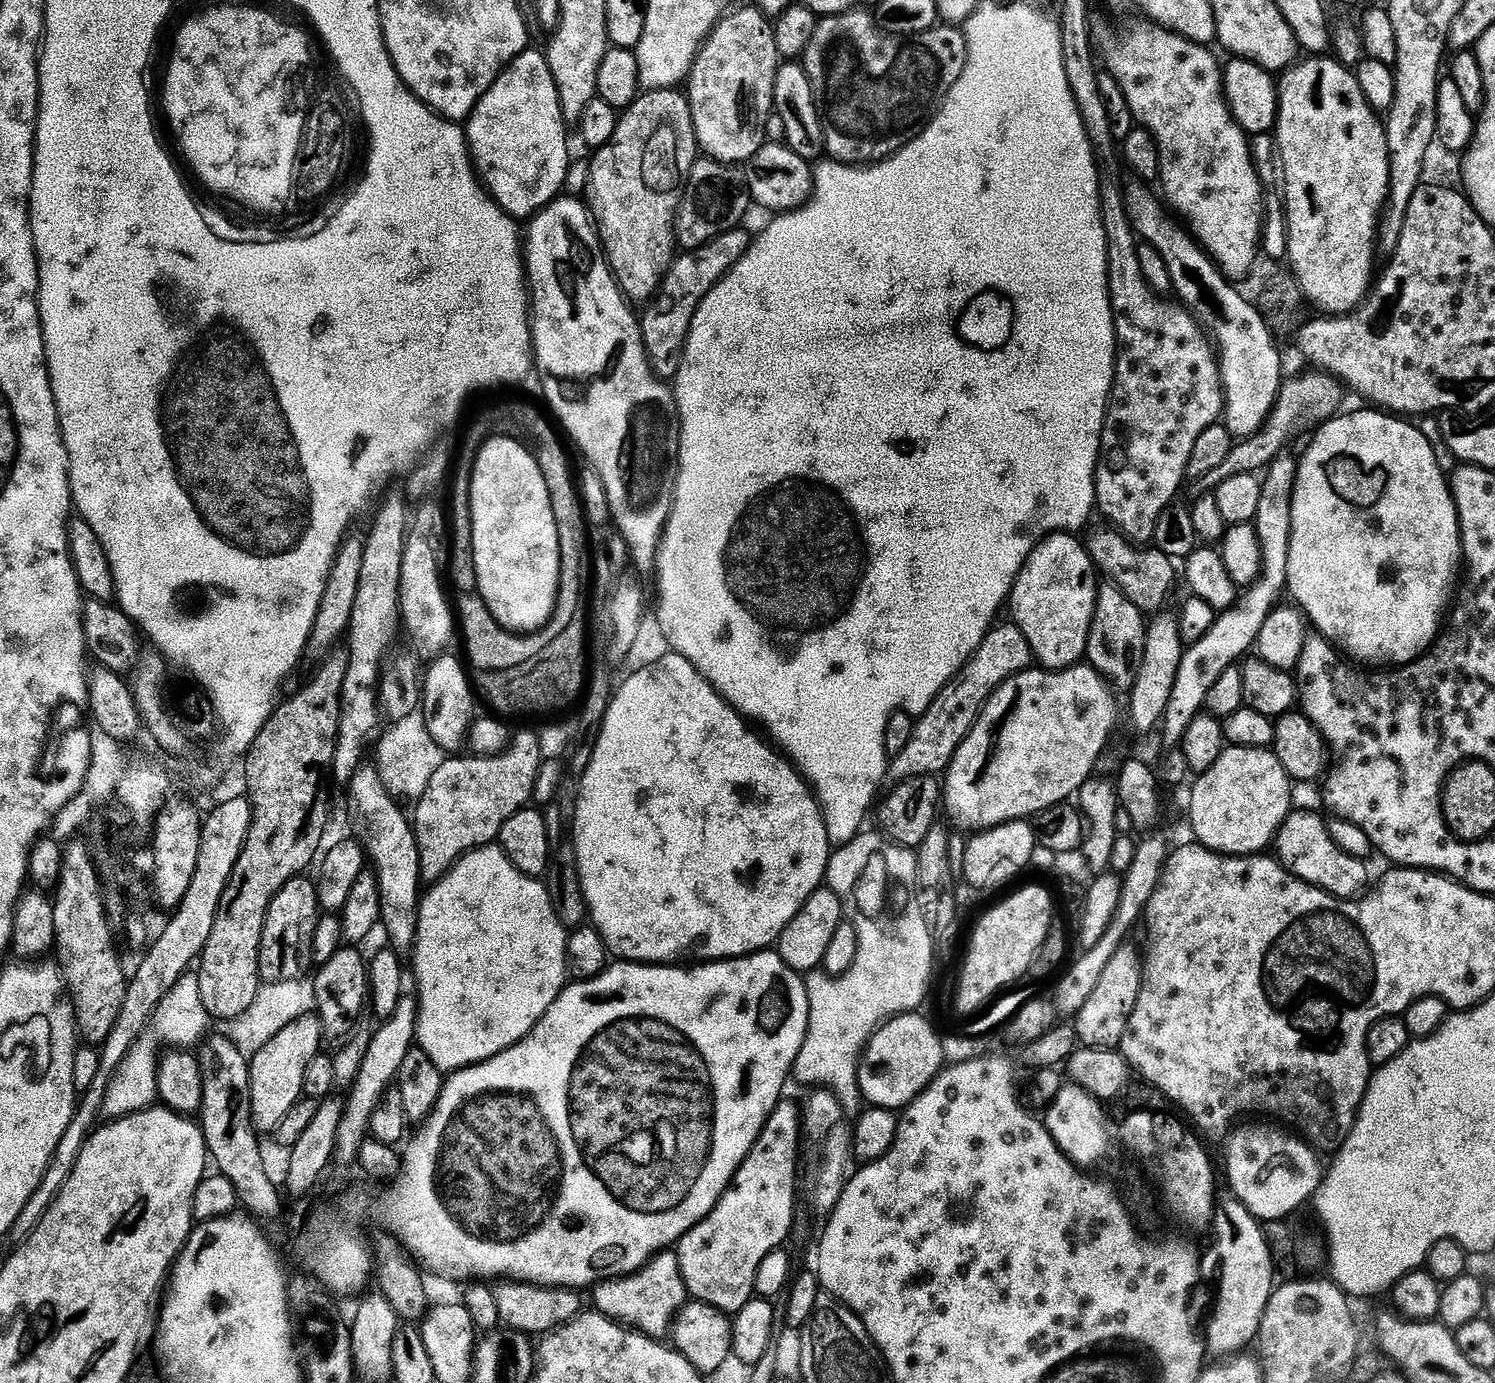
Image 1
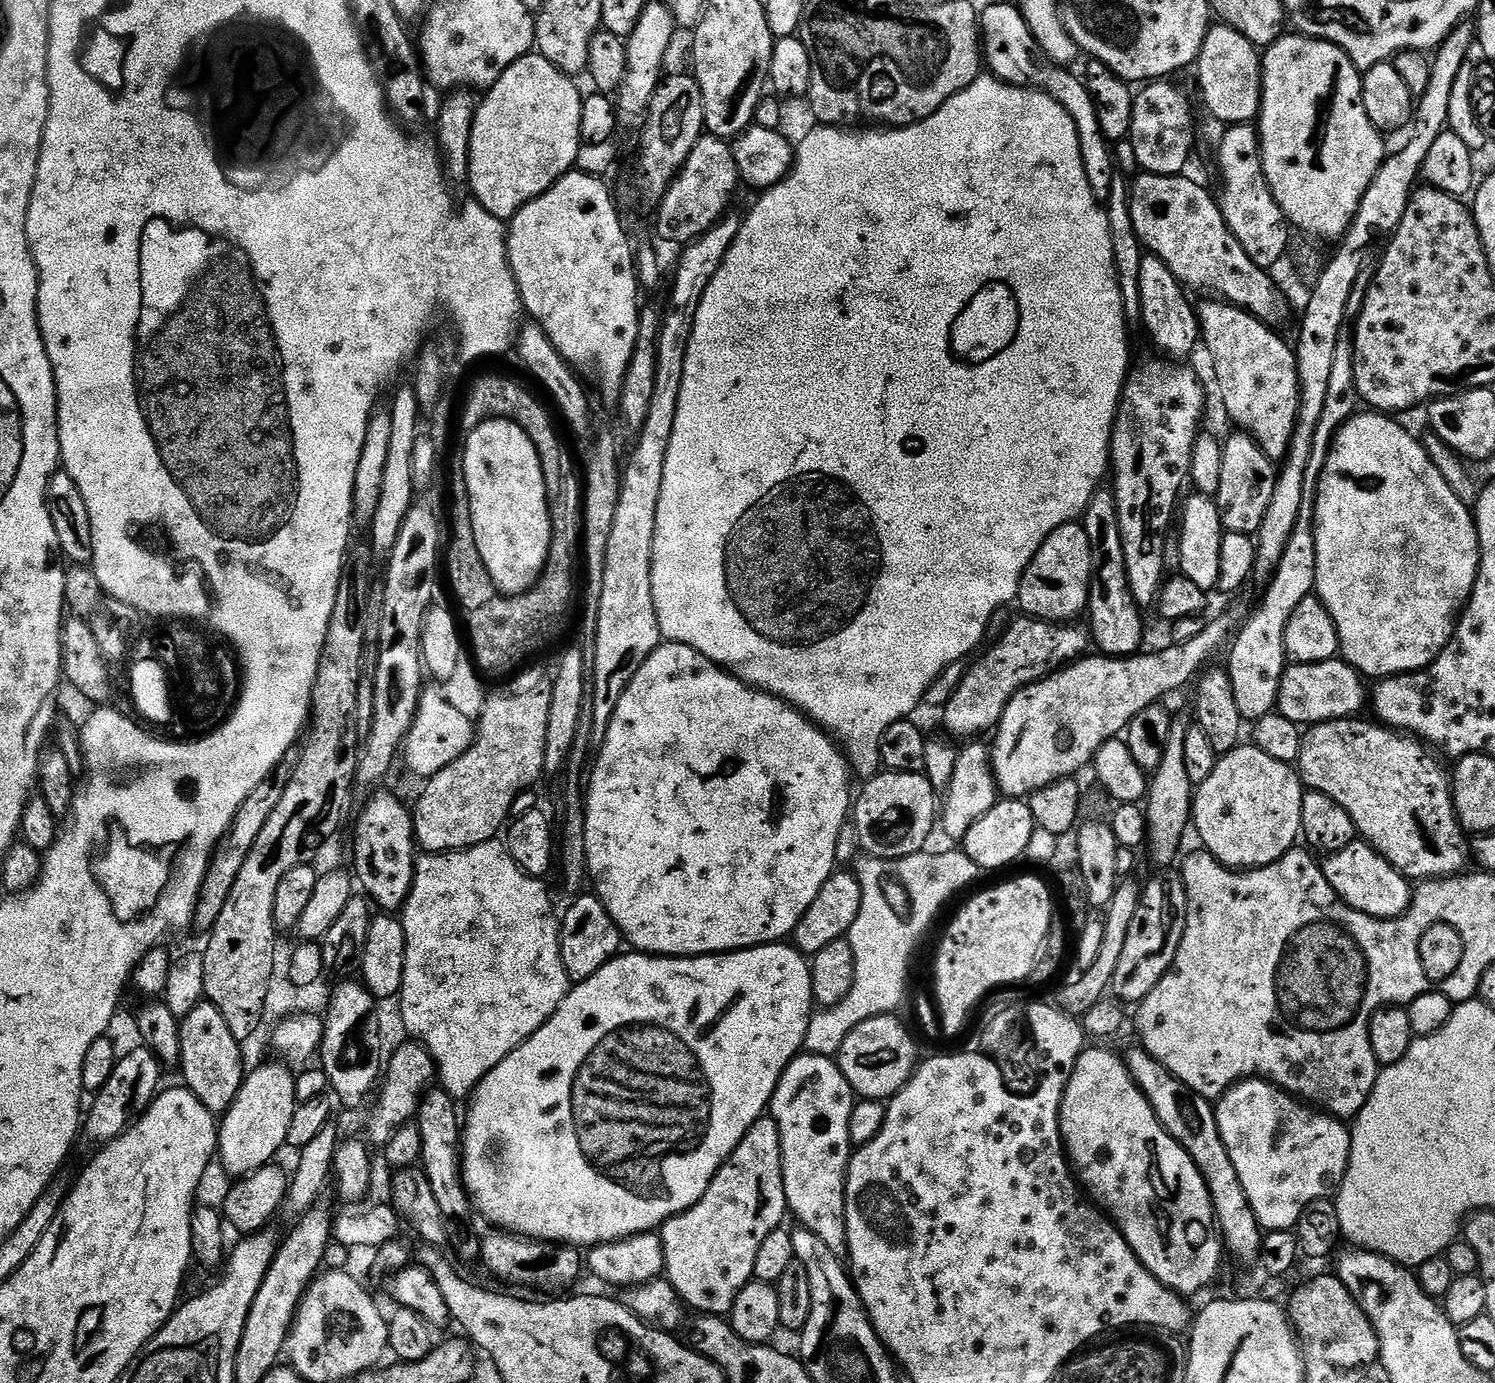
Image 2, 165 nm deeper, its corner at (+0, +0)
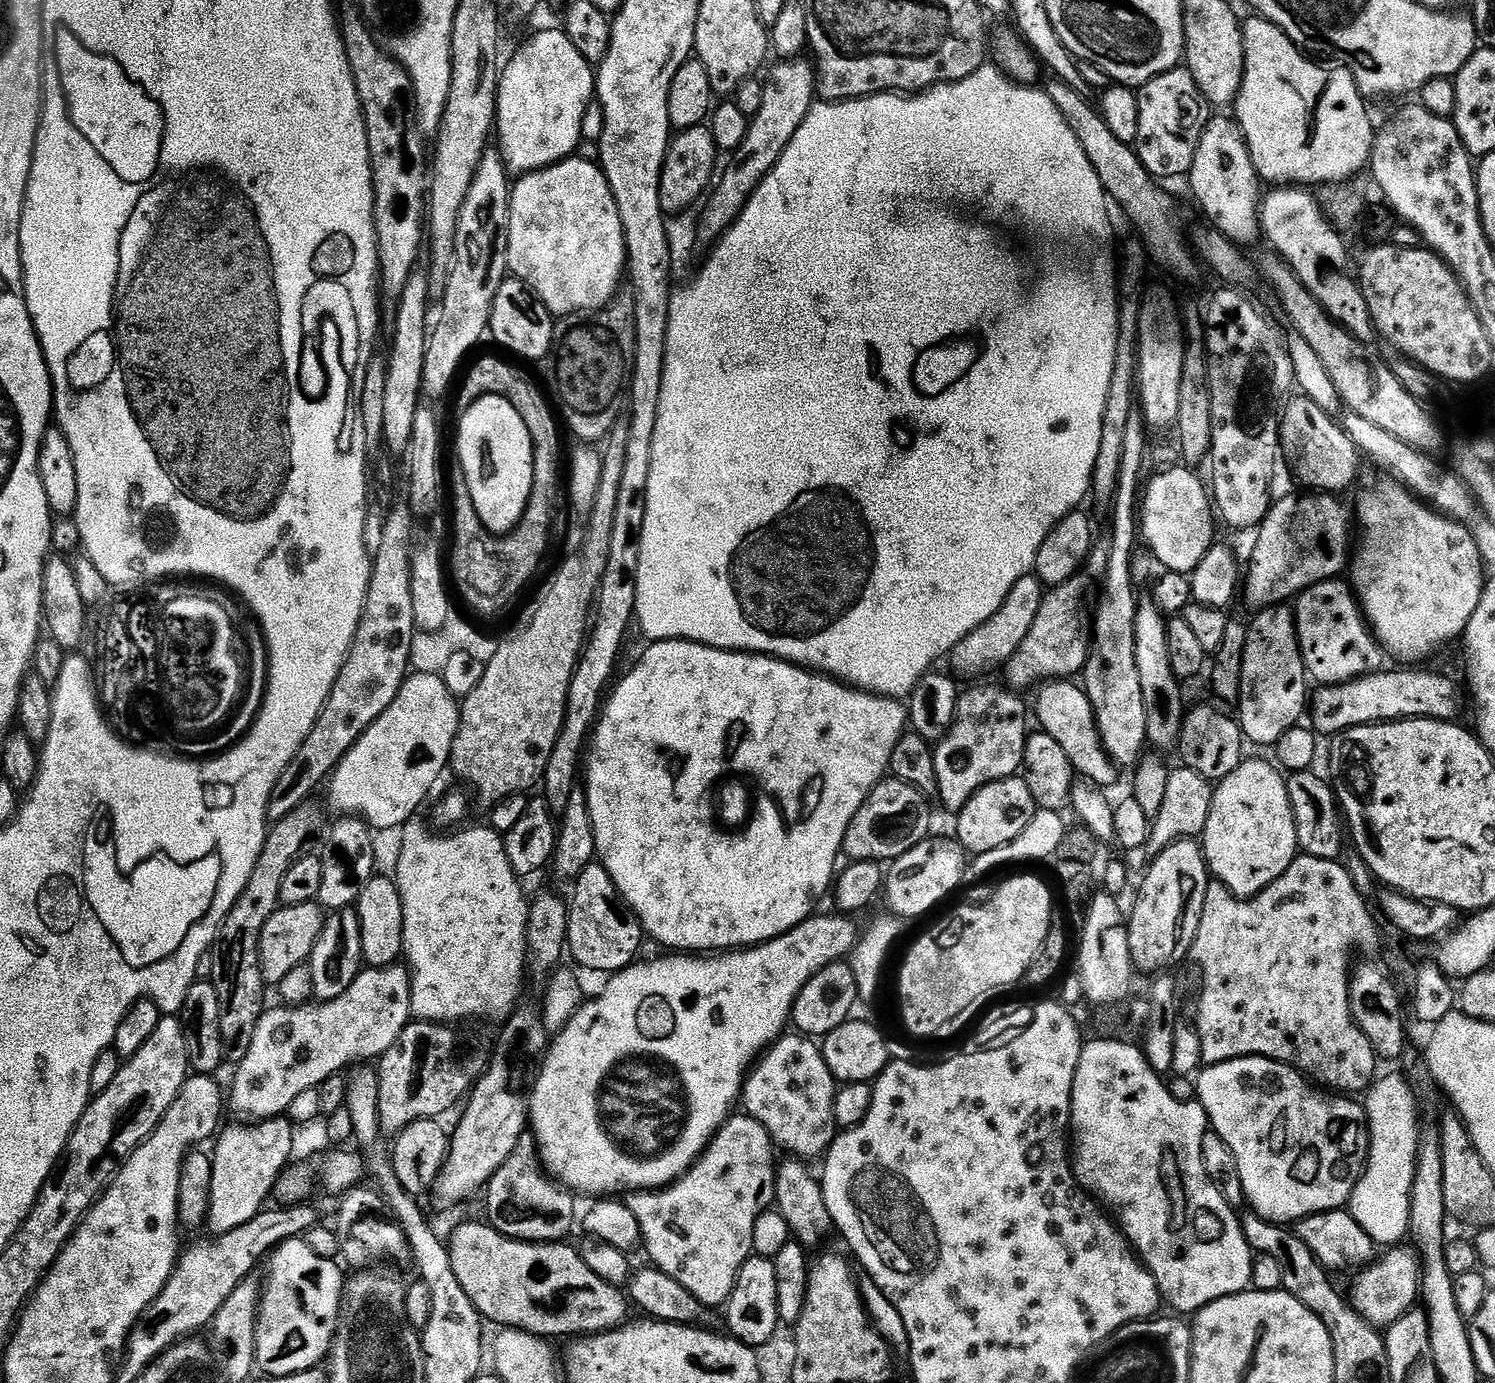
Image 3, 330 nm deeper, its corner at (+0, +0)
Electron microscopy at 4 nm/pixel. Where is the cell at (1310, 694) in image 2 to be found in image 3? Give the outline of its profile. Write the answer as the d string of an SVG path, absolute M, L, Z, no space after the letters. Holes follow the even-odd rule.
M1381 670L1370 676L1361 676L1345 684L1325 684L1317 687L1310 696L1311 727L1321 737L1335 737L1363 724L1387 724L1390 720L1450 720L1455 721L1460 712L1460 692L1448 676L1436 672L1388 672Z

